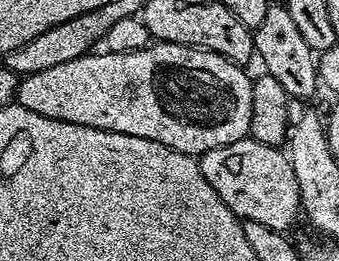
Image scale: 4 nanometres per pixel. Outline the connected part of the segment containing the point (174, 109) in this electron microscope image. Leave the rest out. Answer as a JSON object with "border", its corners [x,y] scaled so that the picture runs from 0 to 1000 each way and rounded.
{"border":[[[478,153],[448,157],[413,192],[286,203],[260,199],[133,272],[65,287],[50,314],[53,402],[156,460],[416,521],[566,598],[732,525],[746,414],[746,299],[717,272],[726,264],[708,241],[681,238],[608,176]]]}

